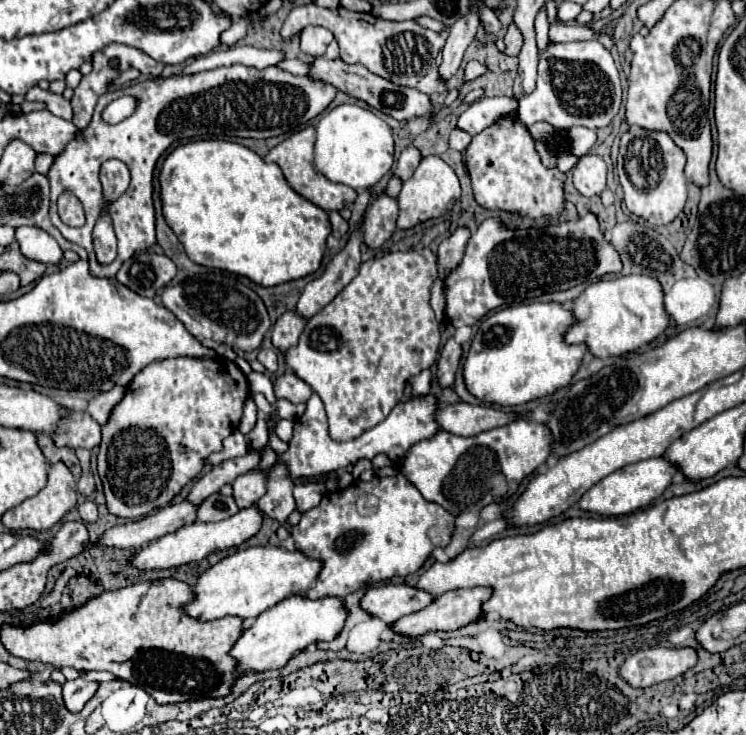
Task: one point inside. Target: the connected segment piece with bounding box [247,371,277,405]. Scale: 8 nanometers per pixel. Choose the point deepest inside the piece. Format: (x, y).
(258, 382)

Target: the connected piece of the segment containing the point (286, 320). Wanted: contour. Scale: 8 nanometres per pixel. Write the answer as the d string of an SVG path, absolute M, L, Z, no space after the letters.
M288 310L286 314L282 314L274 328L272 328L272 344L282 352L286 354L288 348L296 346L298 344L298 338L306 326L306 318L300 316L296 310Z

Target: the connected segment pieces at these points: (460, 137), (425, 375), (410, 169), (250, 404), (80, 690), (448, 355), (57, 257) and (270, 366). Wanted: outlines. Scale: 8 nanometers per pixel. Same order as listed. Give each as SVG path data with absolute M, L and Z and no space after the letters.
M454 128L450 132L450 148L454 148L454 150L460 150L462 152L470 144L470 140L472 140L472 136L468 132L460 130L460 128Z
M422 370L420 374L416 374L416 376L409 381L409 384L412 384L414 396L428 394L428 392L430 392L430 380L432 380L432 374L430 374L430 370Z
M414 146L404 148L404 152L402 152L400 158L398 158L394 176L400 178L402 182L406 182L406 180L414 174L414 170L418 168L418 162L420 162L420 160L422 160L422 156L420 156L420 152L418 152Z
M248 396L246 404L244 404L244 414L242 414L238 430L242 430L242 434L248 434L254 428L254 424L256 424L256 404L254 404L252 396Z
M78 676L74 680L66 680L64 684L64 702L68 710L82 710L84 704L94 696L94 692L98 690L98 682L86 680L84 676Z
M450 338L440 352L440 358L438 358L438 372L436 374L438 374L440 386L454 384L454 376L456 376L456 370L460 366L460 358L462 358L462 346L454 338Z
M20 226L20 228L16 228L14 238L20 244L20 252L26 258L44 262L44 264L60 264L62 248L44 230L38 230L34 226Z
M260 348L260 352L258 352L258 360L266 366L268 372L276 372L276 368L278 368L278 356L276 356L274 350Z

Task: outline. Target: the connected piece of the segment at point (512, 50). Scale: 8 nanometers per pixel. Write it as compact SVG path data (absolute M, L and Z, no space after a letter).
M510 24L508 26L508 32L504 36L504 42L506 42L506 54L510 56L518 56L522 44L524 44L524 36L520 32L520 28L516 24Z

